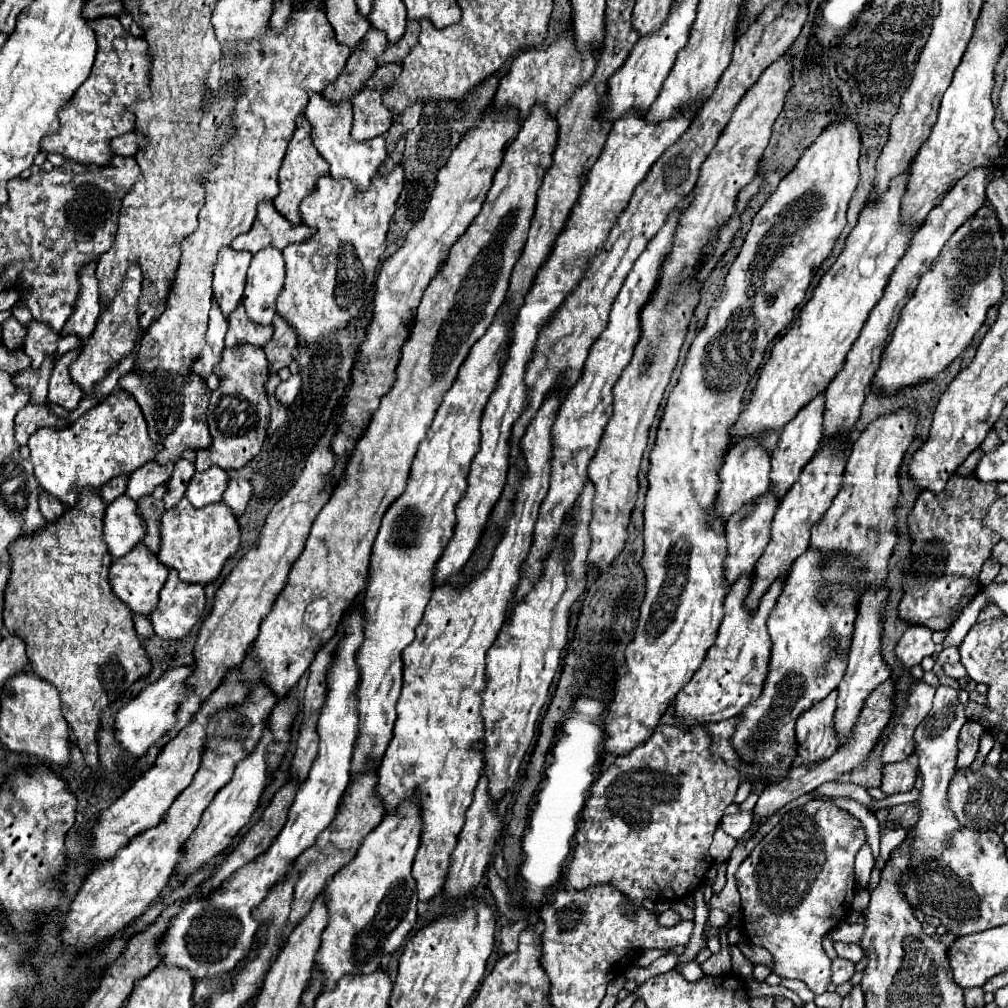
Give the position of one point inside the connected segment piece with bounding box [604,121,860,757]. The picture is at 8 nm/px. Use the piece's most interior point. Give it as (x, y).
(795, 230)

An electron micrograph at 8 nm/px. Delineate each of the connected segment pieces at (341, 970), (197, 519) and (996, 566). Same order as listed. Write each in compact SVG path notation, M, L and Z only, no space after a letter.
M406 801L400 809L398 815L386 815L382 823L364 839L364 845L360 845L358 855L344 867L324 889L324 899L326 899L326 909L328 909L328 925L322 933L322 943L316 953L316 969L322 973L322 991L332 991L336 983L344 975L368 975L374 973L380 965L382 959L390 953L394 953L404 937L410 933L410 929L416 923L416 881L410 875L414 855L420 847L420 809L418 803Z
M182 497L160 517L160 551L156 557L168 569L176 569L180 581L184 583L206 585L214 581L220 575L226 559L236 553L238 545L238 521L232 509L228 509L228 505L224 505L222 501L196 509L186 497Z
M988 559L983 564L979 575L979 581L981 585L988 586L989 584L991 584L999 573L1000 567L1001 565L997 561Z

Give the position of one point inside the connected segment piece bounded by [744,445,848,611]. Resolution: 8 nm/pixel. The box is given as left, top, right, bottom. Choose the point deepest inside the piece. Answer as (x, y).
(809, 499)

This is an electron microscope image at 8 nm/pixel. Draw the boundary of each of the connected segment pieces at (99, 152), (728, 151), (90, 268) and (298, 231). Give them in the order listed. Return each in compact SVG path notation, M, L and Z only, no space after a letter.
M98 17L88 21L96 33L98 53L90 77L76 89L72 99L60 109L60 131L42 139L44 153L60 153L76 163L108 165L112 159L110 141L134 131L134 113L128 109L136 99L148 99L150 55L142 37L128 35L116 17Z
M790 55L774 61L740 99L736 111L732 113L728 125L724 127L716 147L702 163L700 179L696 183L696 197L692 205L680 215L676 229L676 239L672 253L668 255L662 267L662 279L658 293L640 313L642 337L636 345L630 365L624 369L622 377L614 387L614 413L604 429L600 449L590 461L588 477L596 485L596 495L592 501L592 519L590 519L590 553L588 563L606 571L616 557L622 553L628 541L630 515L636 505L638 493L638 469L640 459L648 443L648 429L656 417L664 389L670 381L672 369L678 363L678 351L684 343L688 323L692 319L694 307L698 305L700 293L692 281L694 269L700 265L702 257L712 251L714 231L718 225L728 221L736 209L738 191L756 177L756 165L762 159L762 153L772 135L772 125L780 111L784 109L786 93L792 87L792 63Z
M94 259L80 269L78 299L74 305L74 313L70 315L62 333L64 335L78 335L80 339L86 341L86 337L90 337L92 329L96 327L100 311L102 311L102 305L100 305L100 289L98 289L96 259Z
M262 201L258 205L258 215L252 229L244 235L238 235L230 247L236 251L250 251L250 253L258 253L260 249L266 247L284 249L290 243L300 243L308 239L312 233L314 229L304 223L292 225L288 219L280 217L272 201Z

